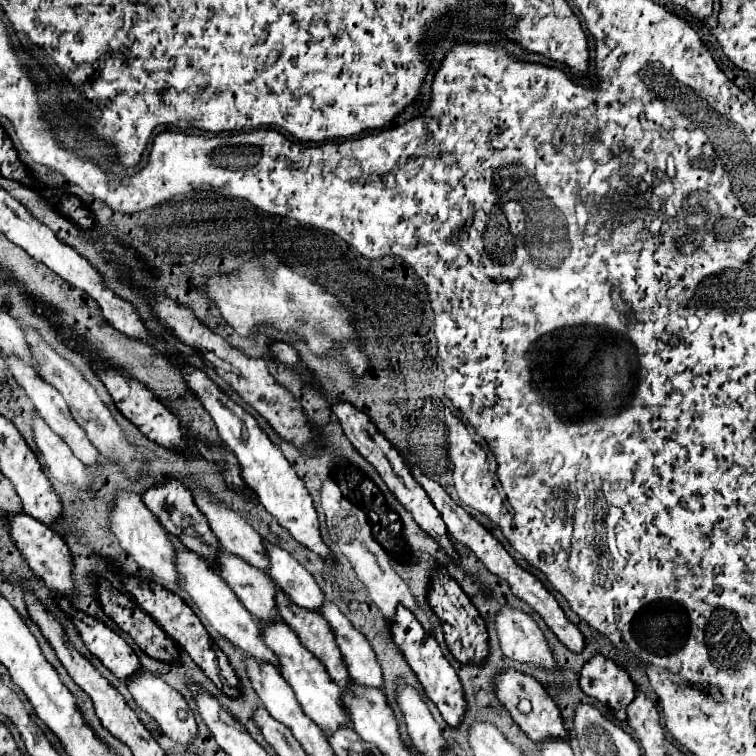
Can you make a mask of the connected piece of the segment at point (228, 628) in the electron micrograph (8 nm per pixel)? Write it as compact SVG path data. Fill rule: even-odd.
M176 547L176 567L180 573L180 585L186 593L190 593L190 597L194 599L194 603L198 605L198 609L204 613L204 617L210 621L210 625L224 637L228 639L232 645L236 645L238 649L242 649L244 653L248 653L250 657L254 657L260 663L270 663L276 669L280 669L280 661L276 657L276 653L272 653L272 649L268 649L264 645L262 639L262 631L256 625L256 619L244 609L244 605L240 605L240 599L232 593L232 589L228 589L226 581L214 573L214 569L200 559L196 553L188 551L188 549L178 549Z

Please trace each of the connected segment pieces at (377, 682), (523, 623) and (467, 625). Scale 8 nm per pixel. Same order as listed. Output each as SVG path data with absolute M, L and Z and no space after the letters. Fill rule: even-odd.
M326 599L324 609L320 609L320 613L336 633L338 647L344 655L350 677L364 687L384 689L380 663L376 661L376 653L372 651L366 637L352 627L352 623L340 613L340 609L332 601Z
M504 605L496 615L496 631L506 657L518 663L532 663L546 671L558 669L544 633L530 615Z
M440 567L436 571L436 575L438 577L434 579L434 585L430 589L428 601L430 601L432 609L436 611L436 615L442 621L444 637L446 637L446 645L448 645L450 653L460 663L476 661L476 665L482 665L484 663L484 657L488 657L488 631L486 631L484 619L480 617L478 609L470 603L470 599L466 597L466 593L458 587L458 583L448 577L448 573L446 573L444 567Z

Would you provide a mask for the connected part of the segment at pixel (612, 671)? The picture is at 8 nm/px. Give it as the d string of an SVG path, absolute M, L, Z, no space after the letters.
M596 655L584 665L580 689L614 711L618 721L626 721L626 707L636 697L636 685L628 673L602 655Z

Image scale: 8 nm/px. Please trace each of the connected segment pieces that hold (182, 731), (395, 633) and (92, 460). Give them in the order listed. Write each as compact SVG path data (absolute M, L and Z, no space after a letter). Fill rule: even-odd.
M140 669L132 679L126 681L128 683L128 689L134 697L134 701L162 727L162 731L176 743L182 743L182 745L190 745L194 743L194 739L198 737L198 725L196 725L196 719L194 719L194 713L190 711L186 699L176 691L172 689L168 683L164 683L162 679L158 679L156 675Z
M398 605L396 611L396 621L390 625L392 637L396 641L396 645L400 647L400 651L404 653L408 665L412 667L412 671L416 673L418 681L422 683L426 695L434 701L434 705L438 707L438 711L442 713L444 721L450 727L460 727L466 715L466 701L464 701L464 689L460 685L460 679L456 677L456 671L452 669L452 665L448 663L448 659L444 657L440 645L436 643L434 637L428 637L424 627L416 621L416 617L402 605Z
M10 357L10 359L6 361L6 365L8 365L8 369L12 371L12 375L16 377L16 381L24 387L26 395L32 399L34 407L38 409L38 413L40 413L40 417L46 421L46 425L66 441L66 445L74 451L74 455L76 455L86 467L96 467L96 465L98 465L98 451L96 451L96 447L88 441L84 429L80 429L80 425L76 425L76 421L74 421L74 417L72 417L66 401L62 399L62 395L60 395L52 385L48 385L46 381L42 381L42 379L36 375L36 371L34 371L32 367L24 365L18 357Z

